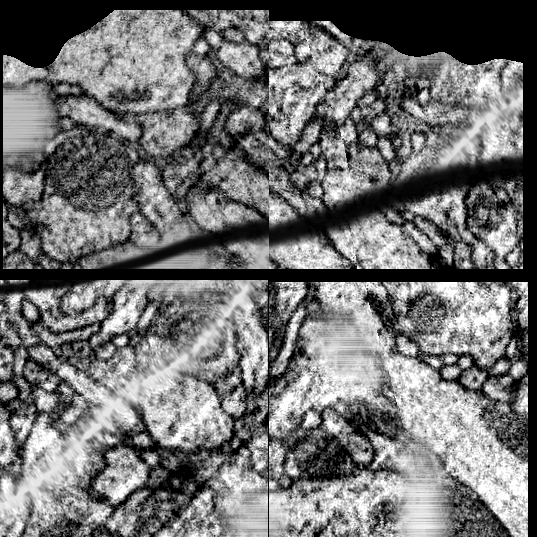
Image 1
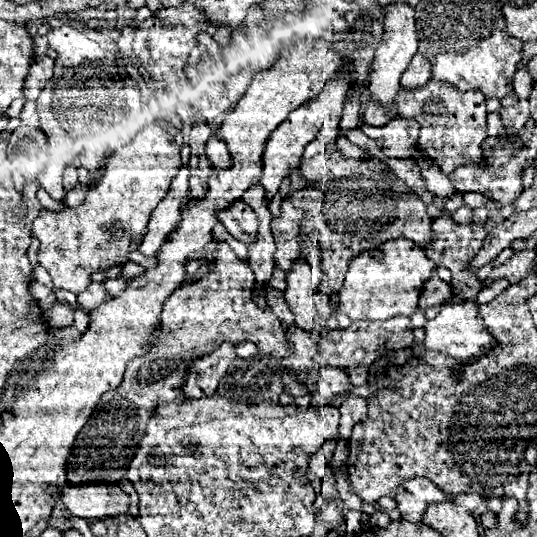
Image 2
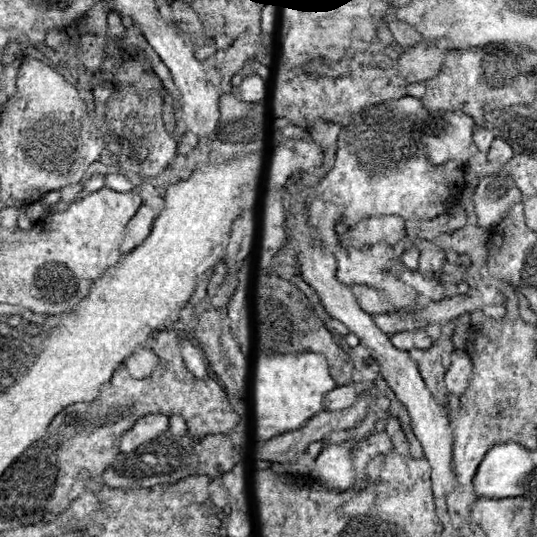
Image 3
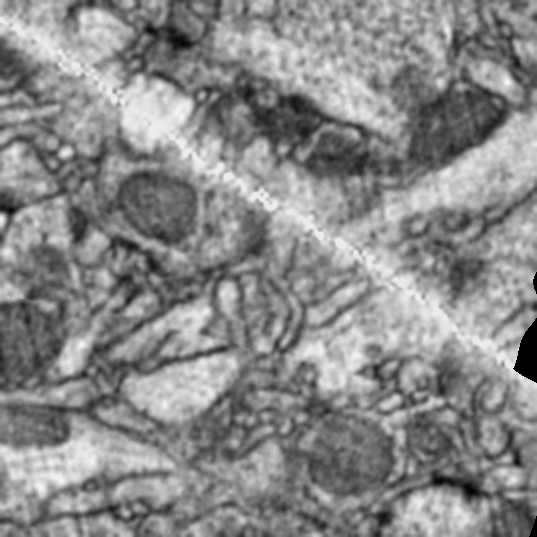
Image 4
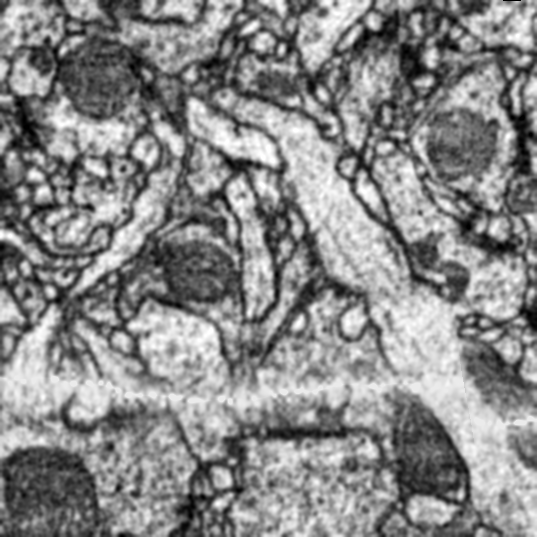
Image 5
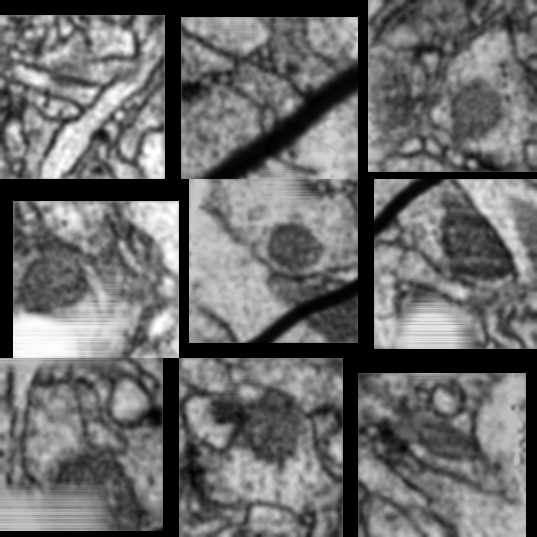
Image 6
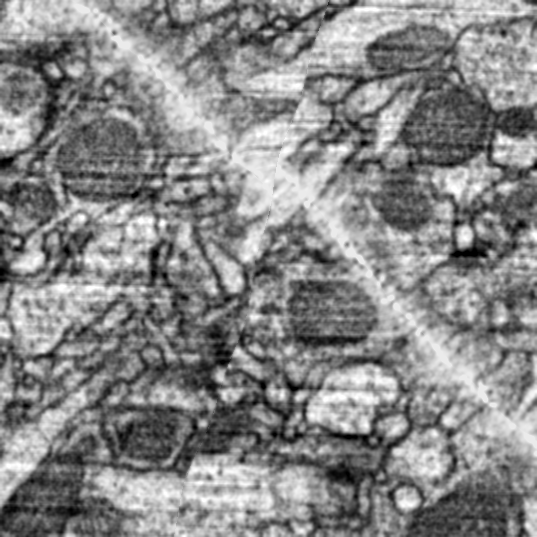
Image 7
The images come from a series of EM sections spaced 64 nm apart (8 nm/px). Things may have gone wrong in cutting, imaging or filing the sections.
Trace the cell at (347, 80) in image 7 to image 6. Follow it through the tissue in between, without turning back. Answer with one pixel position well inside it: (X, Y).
(443, 402)

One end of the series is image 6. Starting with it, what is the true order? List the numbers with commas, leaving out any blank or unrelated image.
6, 3, 5, 1, 2, 4, 7

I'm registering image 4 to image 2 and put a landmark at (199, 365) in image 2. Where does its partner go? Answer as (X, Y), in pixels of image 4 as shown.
(334, 151)

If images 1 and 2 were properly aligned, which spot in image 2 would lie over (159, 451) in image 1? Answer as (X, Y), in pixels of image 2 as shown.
(411, 318)

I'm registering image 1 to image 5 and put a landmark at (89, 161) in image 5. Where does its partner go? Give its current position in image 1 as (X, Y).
(93, 255)

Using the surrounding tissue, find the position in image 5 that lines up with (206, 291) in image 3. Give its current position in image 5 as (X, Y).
(295, 246)

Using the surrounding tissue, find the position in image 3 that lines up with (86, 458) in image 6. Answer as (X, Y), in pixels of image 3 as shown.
(373, 527)

